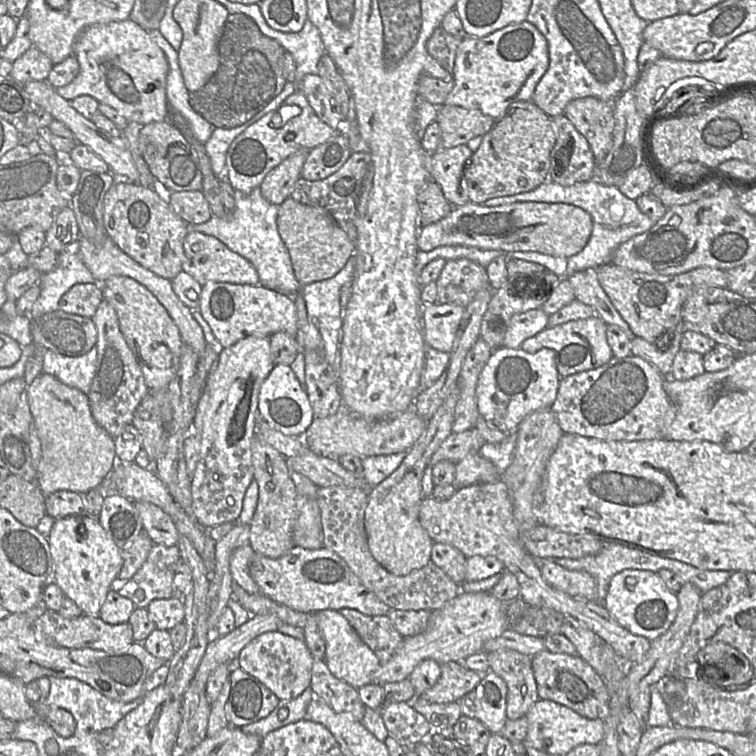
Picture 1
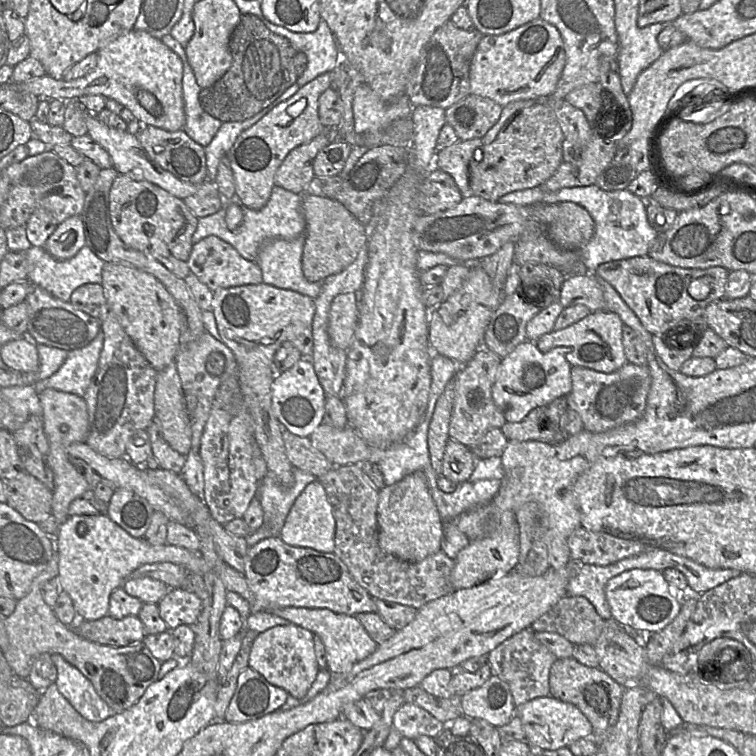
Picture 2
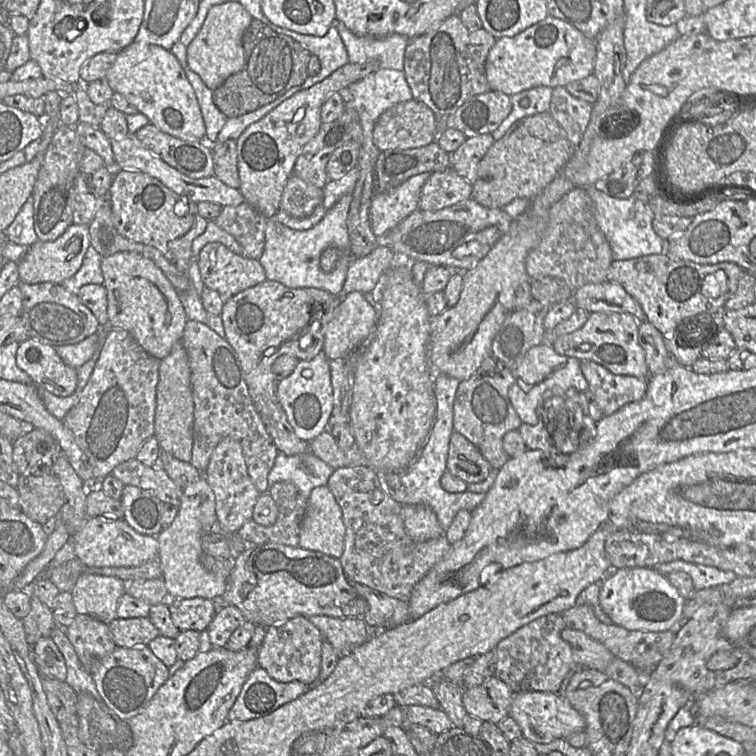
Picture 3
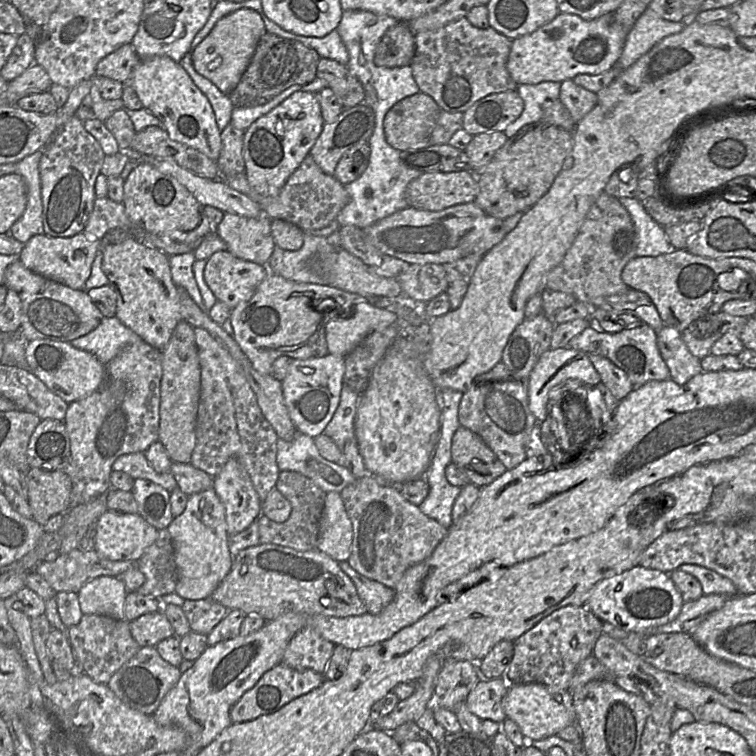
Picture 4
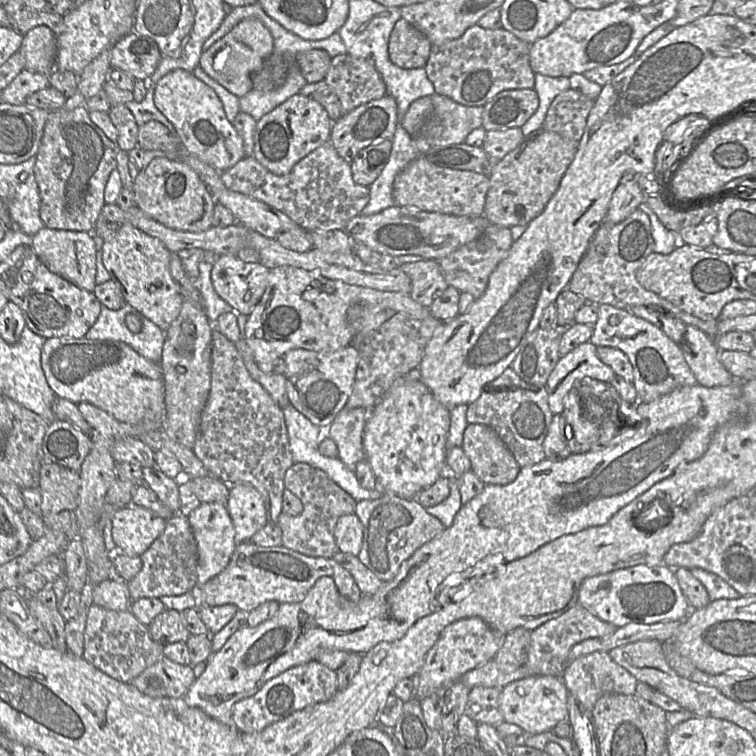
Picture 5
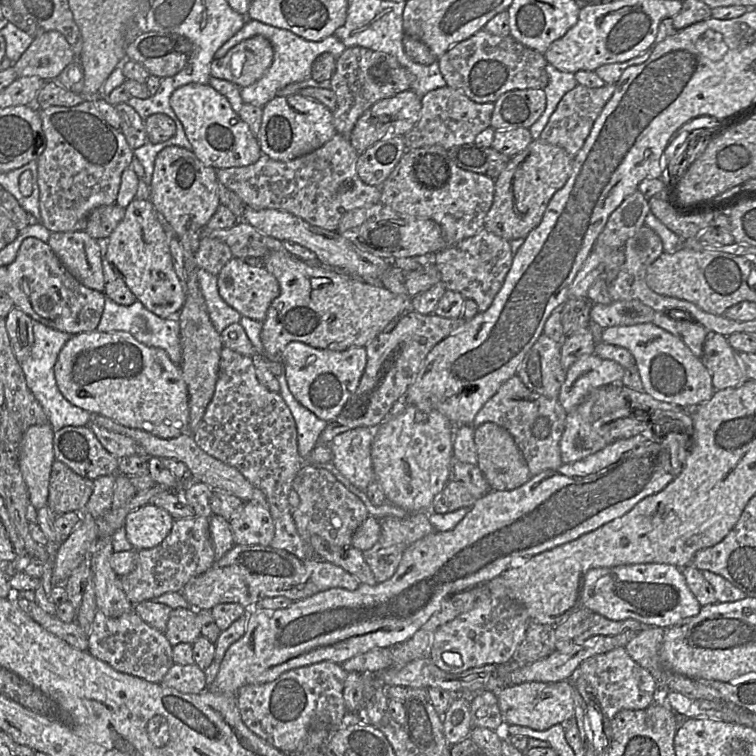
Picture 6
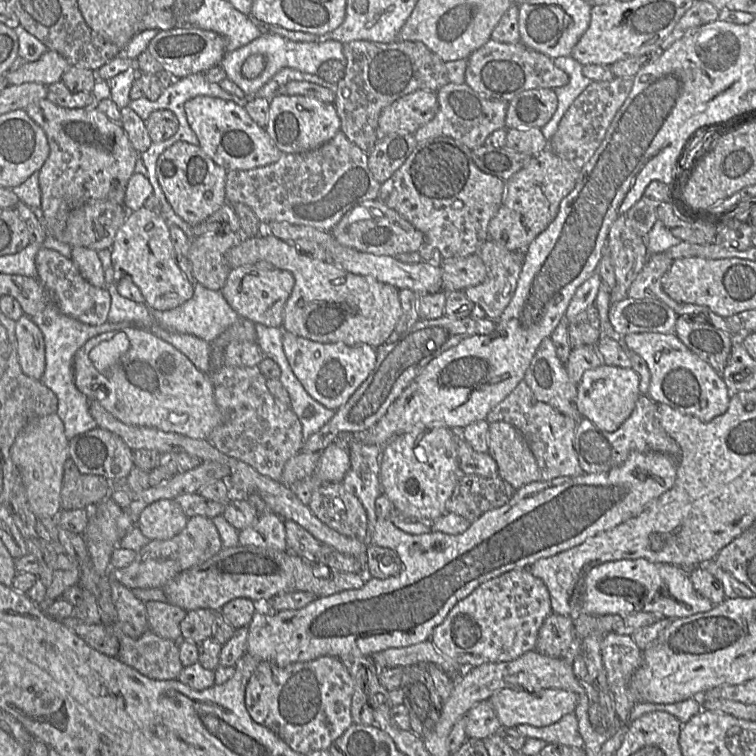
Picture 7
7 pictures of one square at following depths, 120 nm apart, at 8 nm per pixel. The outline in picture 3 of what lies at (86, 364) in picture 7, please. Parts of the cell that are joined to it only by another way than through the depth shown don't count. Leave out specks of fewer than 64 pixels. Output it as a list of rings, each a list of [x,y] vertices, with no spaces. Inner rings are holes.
[[[28,337],[19,344],[16,364],[32,379],[37,387],[43,387],[56,396],[72,395],[77,387],[77,368],[63,362],[54,346]]]

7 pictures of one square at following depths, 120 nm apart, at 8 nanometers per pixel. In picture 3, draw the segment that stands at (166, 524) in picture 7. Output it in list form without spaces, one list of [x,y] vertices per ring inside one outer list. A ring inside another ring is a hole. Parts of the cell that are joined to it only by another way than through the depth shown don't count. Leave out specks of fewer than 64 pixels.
[[[105,516],[88,517],[85,524],[71,535],[75,557],[91,567],[134,567],[158,559],[157,536],[144,535],[135,531],[123,518]]]

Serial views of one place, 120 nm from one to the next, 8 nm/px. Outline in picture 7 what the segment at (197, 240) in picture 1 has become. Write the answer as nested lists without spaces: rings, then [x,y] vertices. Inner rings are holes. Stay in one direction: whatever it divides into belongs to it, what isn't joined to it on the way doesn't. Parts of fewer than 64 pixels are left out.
[[[243,265],[229,271],[220,290],[230,307],[241,317],[268,327],[282,327],[285,305],[294,288],[293,274],[282,269],[263,269]]]

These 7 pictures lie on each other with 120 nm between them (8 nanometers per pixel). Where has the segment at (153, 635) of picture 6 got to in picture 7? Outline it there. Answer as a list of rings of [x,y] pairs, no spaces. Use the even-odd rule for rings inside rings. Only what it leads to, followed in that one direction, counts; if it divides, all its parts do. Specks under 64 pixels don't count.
[[[105,624],[112,626],[116,637],[119,641],[118,660],[122,663],[134,668],[142,675],[153,680],[176,680],[183,669],[183,665],[179,658],[179,645],[173,641],[167,640],[155,634],[151,629],[146,631],[142,636],[133,639],[124,634],[118,625]]]

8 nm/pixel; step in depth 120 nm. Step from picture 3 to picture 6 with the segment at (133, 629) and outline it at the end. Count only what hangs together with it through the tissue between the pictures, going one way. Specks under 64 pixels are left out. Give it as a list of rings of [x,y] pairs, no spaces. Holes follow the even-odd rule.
[[[175,608],[171,611],[164,635],[172,646],[180,643],[193,644],[201,636],[197,610]]]

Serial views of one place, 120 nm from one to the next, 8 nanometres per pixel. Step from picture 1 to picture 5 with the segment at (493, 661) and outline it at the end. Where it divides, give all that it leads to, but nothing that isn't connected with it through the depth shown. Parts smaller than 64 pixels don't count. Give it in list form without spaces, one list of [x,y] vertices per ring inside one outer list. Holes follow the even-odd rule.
[[[576,603],[562,615],[545,622],[531,631],[530,646],[525,666],[532,676],[560,678],[568,664],[568,655],[573,646],[587,639],[608,637],[617,629],[613,624],[599,619],[589,610]]]

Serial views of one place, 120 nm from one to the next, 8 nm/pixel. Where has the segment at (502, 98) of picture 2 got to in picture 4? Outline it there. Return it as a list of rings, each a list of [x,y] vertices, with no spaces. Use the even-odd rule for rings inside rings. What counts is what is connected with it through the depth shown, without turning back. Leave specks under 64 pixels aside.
[[[560,12],[551,22],[534,32],[512,40],[507,70],[518,85],[538,84],[546,81],[561,83],[565,80],[572,80],[579,74],[598,75],[616,67],[628,33],[629,31],[617,22],[614,12],[590,21],[574,14]]]

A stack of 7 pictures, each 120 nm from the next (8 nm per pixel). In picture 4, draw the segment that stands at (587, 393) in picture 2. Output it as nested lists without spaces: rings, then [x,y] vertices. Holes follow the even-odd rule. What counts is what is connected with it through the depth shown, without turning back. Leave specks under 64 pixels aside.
[[[588,354],[588,357],[599,373],[601,383],[618,401],[623,400],[634,390],[635,385],[625,371],[614,365],[609,359],[597,354]]]

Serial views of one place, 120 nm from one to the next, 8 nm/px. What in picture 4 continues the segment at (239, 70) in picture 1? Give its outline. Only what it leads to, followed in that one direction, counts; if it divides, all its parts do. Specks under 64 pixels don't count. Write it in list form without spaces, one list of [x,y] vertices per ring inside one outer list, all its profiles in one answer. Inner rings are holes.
[[[266,31],[237,86],[228,96],[234,108],[252,108],[268,103],[292,85],[306,85],[316,77],[320,55],[302,42]]]

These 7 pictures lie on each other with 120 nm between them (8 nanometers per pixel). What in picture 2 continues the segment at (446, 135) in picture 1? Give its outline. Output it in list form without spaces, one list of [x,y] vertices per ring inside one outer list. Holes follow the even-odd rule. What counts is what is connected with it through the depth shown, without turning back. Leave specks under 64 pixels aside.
[[[470,94],[445,109],[445,120],[455,130],[459,140],[482,138],[487,131],[498,121],[503,107],[493,100]]]

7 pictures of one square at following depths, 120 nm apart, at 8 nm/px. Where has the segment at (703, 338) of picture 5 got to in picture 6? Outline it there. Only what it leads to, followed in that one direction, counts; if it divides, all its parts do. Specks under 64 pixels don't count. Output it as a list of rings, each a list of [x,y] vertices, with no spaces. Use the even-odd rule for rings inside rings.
[[[708,333],[700,360],[712,376],[715,391],[735,388],[748,380],[744,363],[726,336]]]

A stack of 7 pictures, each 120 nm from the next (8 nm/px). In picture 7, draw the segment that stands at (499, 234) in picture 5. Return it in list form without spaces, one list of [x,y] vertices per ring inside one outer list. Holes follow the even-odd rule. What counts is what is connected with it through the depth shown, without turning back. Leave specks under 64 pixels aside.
[[[490,238],[481,245],[477,255],[485,264],[486,278],[478,285],[466,288],[464,293],[474,304],[483,308],[487,318],[497,320],[510,303],[516,290],[522,257],[519,256],[519,253],[508,250]]]

